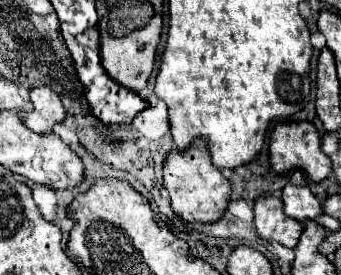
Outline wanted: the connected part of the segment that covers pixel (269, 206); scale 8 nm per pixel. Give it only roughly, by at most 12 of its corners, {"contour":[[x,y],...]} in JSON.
{"contour":[[274,195],[254,203],[254,227],[260,237],[294,249],[302,223],[282,211]]}

